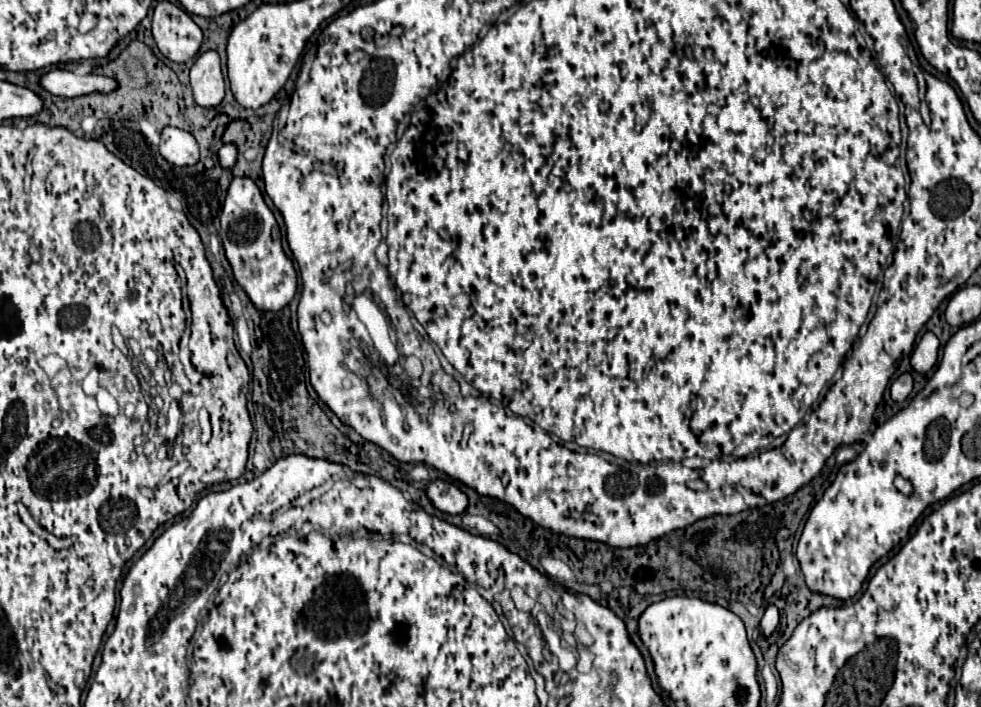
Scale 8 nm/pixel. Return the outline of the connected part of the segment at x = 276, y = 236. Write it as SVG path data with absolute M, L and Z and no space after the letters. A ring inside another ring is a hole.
M234 178L230 182L220 224L218 236L232 266L234 278L248 294L252 304L258 310L282 310L286 304L290 304L298 290L298 276L292 260L282 250L278 222L272 210L266 206L254 180Z

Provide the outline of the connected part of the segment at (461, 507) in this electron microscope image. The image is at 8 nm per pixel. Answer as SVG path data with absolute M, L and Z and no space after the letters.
M432 480L426 486L426 496L440 512L448 512L448 514L462 514L468 506L466 496L454 484L444 480Z

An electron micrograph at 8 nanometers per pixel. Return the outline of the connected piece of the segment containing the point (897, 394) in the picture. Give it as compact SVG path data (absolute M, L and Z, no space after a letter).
M904 372L902 376L898 376L892 386L890 386L890 392L892 392L892 400L894 402L904 402L908 398L908 394L912 392L914 388L914 376L910 372Z

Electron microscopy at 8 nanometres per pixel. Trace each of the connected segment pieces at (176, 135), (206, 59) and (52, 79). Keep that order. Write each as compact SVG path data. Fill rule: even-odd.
M166 126L160 134L160 154L174 166L190 166L198 162L198 144L186 130Z
M216 51L198 56L190 70L190 86L196 104L202 108L214 108L224 100L226 86Z
M50 70L40 78L40 86L54 96L76 98L90 92L112 92L116 90L116 80L98 74L74 74L68 70Z

